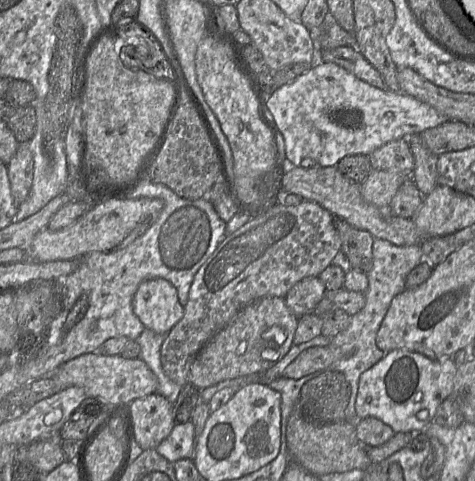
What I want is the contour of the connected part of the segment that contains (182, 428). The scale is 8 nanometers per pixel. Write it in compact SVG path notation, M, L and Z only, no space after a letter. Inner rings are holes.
M191 421L176 423L167 438L155 449L171 463L181 459L194 462L195 427Z

